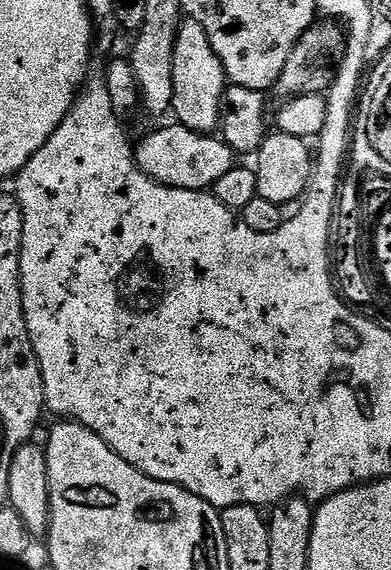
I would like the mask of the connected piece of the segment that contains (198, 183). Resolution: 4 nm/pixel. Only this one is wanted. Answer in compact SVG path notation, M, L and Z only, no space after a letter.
M171 123L169 127L163 127L149 134L141 143L137 143L134 150L134 159L137 167L145 175L151 177L157 184L167 188L185 188L188 191L201 191L212 188L215 181L229 173L235 165L235 152L225 144L225 140L216 134L202 134L198 131L187 129L178 123Z

